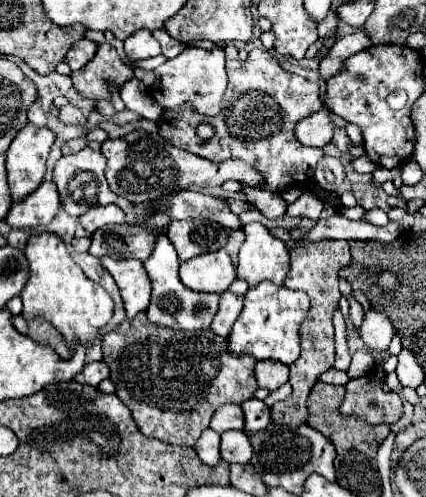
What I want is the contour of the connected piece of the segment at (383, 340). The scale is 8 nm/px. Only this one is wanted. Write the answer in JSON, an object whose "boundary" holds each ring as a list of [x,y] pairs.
{"boundary":[[[369,310],[365,314],[365,320],[359,328],[359,334],[361,334],[361,340],[365,342],[365,346],[373,352],[385,352],[395,336],[395,328],[391,326],[389,318],[381,312],[375,312],[375,310]]]}

